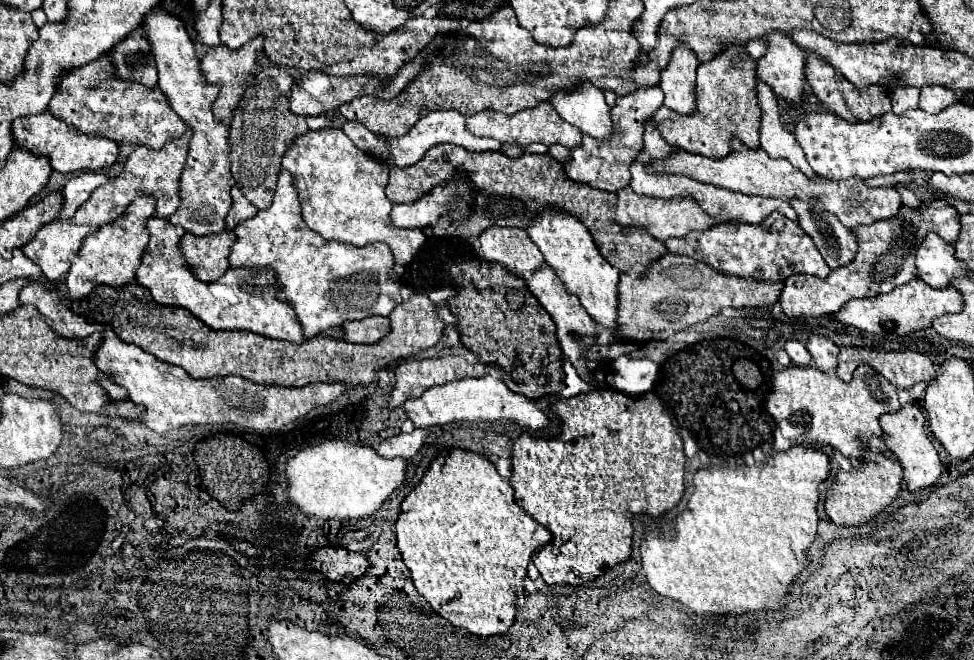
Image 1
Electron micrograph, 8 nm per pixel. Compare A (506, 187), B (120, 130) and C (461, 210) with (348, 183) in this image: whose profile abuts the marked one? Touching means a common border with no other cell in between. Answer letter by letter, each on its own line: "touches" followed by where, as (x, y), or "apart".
A: touches (386, 186)
B: apart
C: touches (400, 226)

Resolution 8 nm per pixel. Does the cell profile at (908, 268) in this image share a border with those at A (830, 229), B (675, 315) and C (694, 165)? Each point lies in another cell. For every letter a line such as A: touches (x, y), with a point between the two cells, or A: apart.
A: touches (855, 255)
B: touches (781, 291)
C: touches (879, 219)

